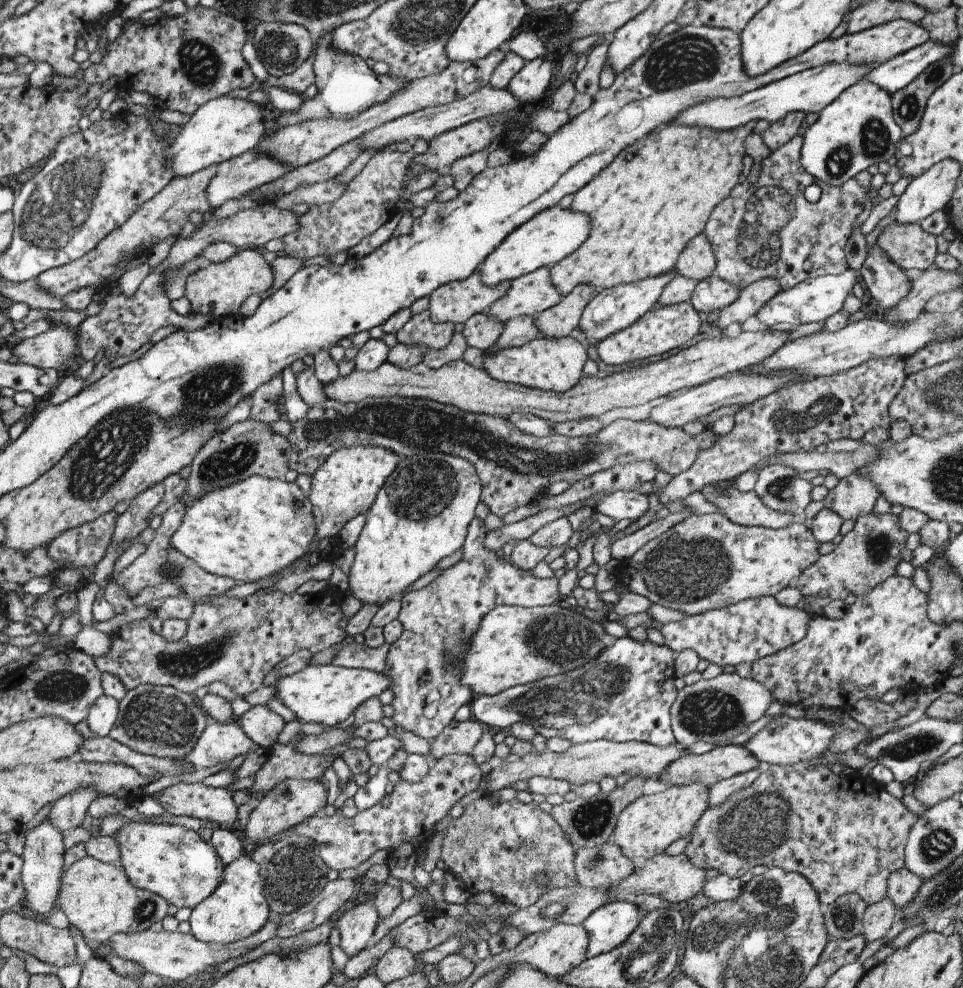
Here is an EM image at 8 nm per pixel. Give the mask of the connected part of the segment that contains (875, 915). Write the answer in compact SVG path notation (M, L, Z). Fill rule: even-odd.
M889 897L868 905L863 915L863 938L866 943L883 938L898 919L898 910Z

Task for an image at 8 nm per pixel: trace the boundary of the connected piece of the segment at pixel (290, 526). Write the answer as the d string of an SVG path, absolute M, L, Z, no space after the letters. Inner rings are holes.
M259 475L230 484L220 490L204 494L200 500L189 502L182 524L172 534L172 548L194 560L200 568L224 578L232 578L238 583L260 582L280 576L290 564L296 564L304 556L309 556L316 540L316 522L307 494L296 483L283 479L268 479Z

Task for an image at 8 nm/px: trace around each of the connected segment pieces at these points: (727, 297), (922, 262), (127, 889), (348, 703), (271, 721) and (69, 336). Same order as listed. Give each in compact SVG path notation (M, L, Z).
M713 274L698 282L690 302L698 312L720 312L733 304L740 292L738 286L728 284Z
M894 221L878 236L880 246L902 270L927 270L935 265L936 236L922 230L920 224L898 224Z
M86 856L74 862L60 876L61 916L76 928L87 941L102 944L116 934L132 934L149 930L168 915L168 902L148 890L136 889L121 865L107 864Z
M334 664L308 666L306 669L278 679L276 697L302 723L322 724L333 728L356 712L360 704L378 697L392 686L392 678L383 672L340 667Z
M266 705L253 706L240 720L240 726L248 738L266 750L275 744L286 725L283 718Z
M53 323L48 332L21 340L20 344L12 348L12 352L19 363L58 372L65 368L77 346L78 332L72 332L67 325L59 328Z

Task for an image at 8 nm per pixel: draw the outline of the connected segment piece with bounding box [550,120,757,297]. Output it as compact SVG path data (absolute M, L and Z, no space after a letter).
M754 120L754 122L748 122L748 124L732 130L722 131L710 130L710 128L696 128L696 126L672 126L672 124L668 124L660 130L653 131L647 137L636 140L635 144L628 146L623 152L620 152L620 155L616 156L616 159L612 160L612 163L607 168L604 168L584 188L574 194L570 210L588 214L592 230L588 234L588 239L584 240L584 244L580 244L580 248L572 252L570 256L566 256L561 262L550 267L550 282L554 284L554 288L558 288L558 292L565 297L580 284L590 284L596 292L599 292L608 288L614 288L618 284L630 284L673 271L678 261L678 256L682 254L684 248L687 248L687 245L696 236L703 233L712 212L730 195L730 192L738 183L740 174L742 174L742 160L745 156L744 140L753 132L756 123L756 120Z

